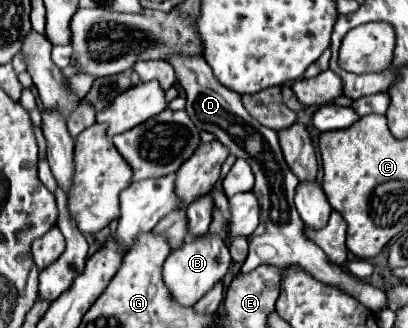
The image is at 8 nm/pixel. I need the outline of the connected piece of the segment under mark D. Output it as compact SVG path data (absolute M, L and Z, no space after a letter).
M176 54L170 58L170 64L176 70L178 84L186 92L186 102L188 102L186 112L190 120L196 124L196 128L214 134L230 150L230 154L234 154L236 158L244 158L252 166L252 172L256 176L254 194L260 204L260 224L254 230L254 234L248 236L248 258L242 264L240 274L248 274L262 264L270 264L276 268L298 264L306 272L310 272L314 278L326 284L336 284L338 288L344 288L354 298L358 298L366 308L370 308L372 312L378 312L386 304L386 294L374 288L372 284L356 280L350 274L346 274L340 266L328 260L322 248L318 248L310 238L304 236L304 224L294 206L294 194L300 182L290 172L282 156L278 134L258 124L258 120L254 120L246 112L242 98L218 82L218 78L212 74L212 68L206 64L204 58L198 58L198 56L188 58L188 56Z

